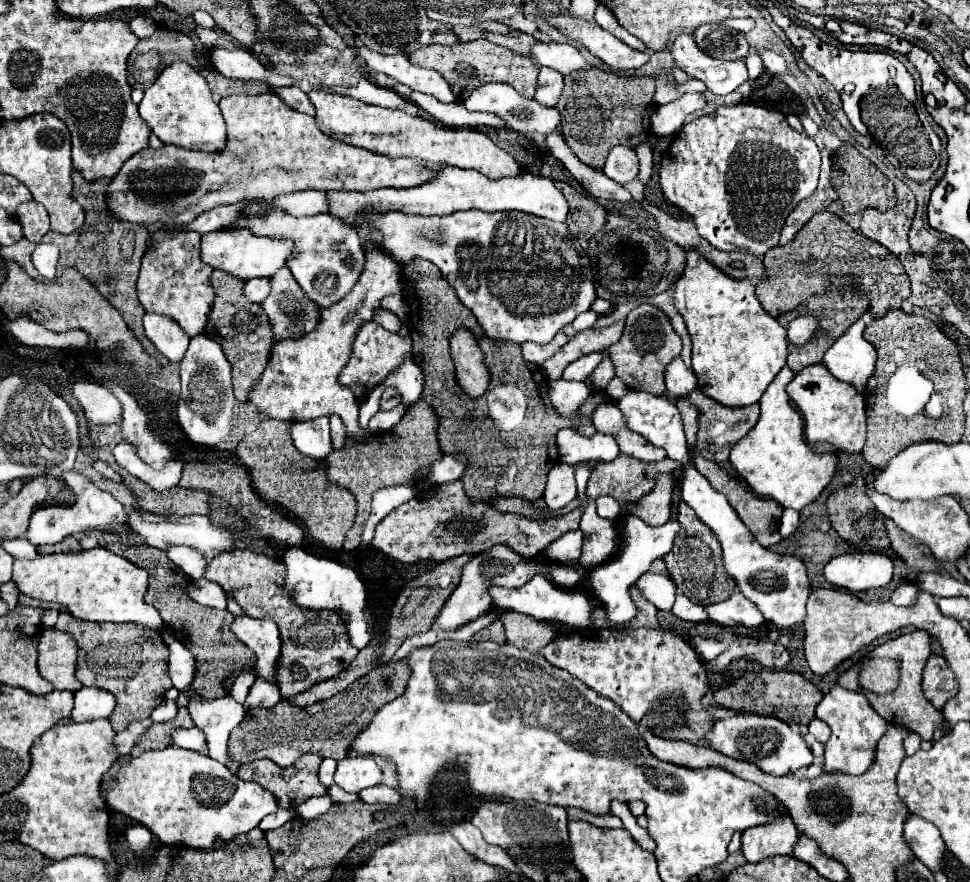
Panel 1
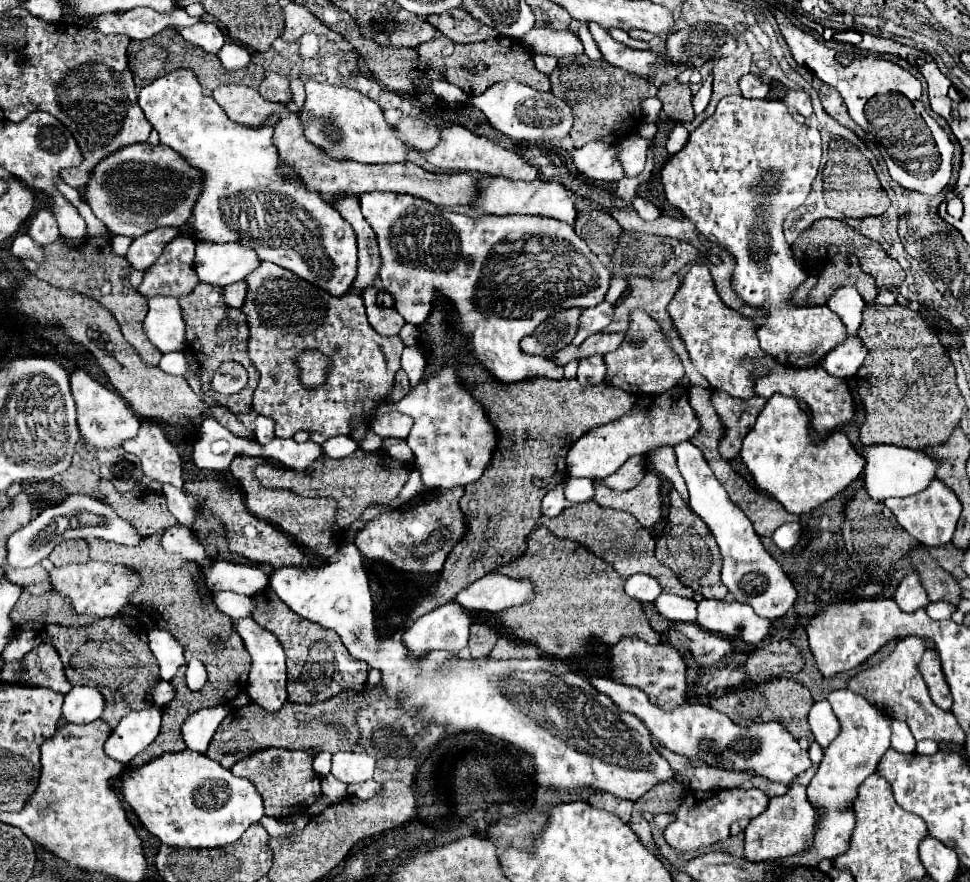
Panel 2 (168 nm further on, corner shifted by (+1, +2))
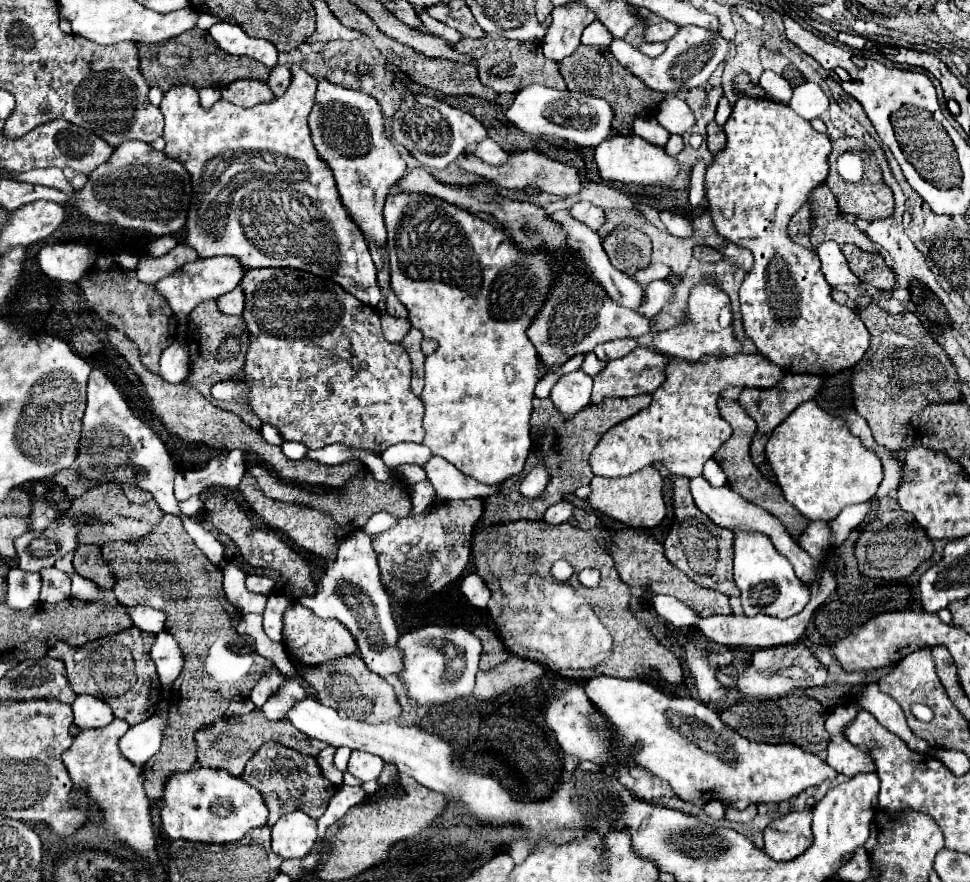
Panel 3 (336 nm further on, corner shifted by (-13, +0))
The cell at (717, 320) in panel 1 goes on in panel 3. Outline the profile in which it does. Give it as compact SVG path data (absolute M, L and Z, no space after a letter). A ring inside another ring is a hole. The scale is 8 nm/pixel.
M702 280L698 282L688 298L688 316L690 320L686 320L684 324L670 328L666 332L658 332L652 340L654 350L660 354L668 354L668 356L678 356L678 358L686 358L686 360L700 360L700 356L732 356L740 352L740 342L734 338L732 334L732 311L730 298L728 294L718 288L712 280Z

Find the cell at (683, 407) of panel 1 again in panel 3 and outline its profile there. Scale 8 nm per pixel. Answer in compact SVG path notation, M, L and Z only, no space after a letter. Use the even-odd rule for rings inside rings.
M720 398L718 400L718 408L720 408L720 416L734 428L734 434L730 436L730 440L726 444L722 444L720 450L716 452L716 462L726 472L728 486L730 488L736 488L736 492L740 492L744 498L748 498L748 502L758 504L760 508L766 508L768 512L772 512L786 526L786 530L792 534L792 538L798 538L804 532L804 528L808 526L808 518L802 516L792 504L786 502L786 498L782 496L780 486L778 484L772 484L770 480L766 480L760 474L760 470L754 466L752 458L750 458L750 444L752 444L752 438L756 434L756 422L744 412L744 408L738 402Z

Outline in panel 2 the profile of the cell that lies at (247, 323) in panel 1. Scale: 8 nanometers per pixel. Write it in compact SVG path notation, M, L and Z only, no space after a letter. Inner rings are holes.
M198 284L192 294L188 294L186 298L180 300L182 306L182 316L186 322L186 342L188 342L188 350L198 352L200 360L202 360L202 374L200 374L200 382L202 382L202 390L208 392L210 388L210 380L212 374L216 372L216 368L226 362L226 360L234 360L240 362L246 370L248 370L248 386L236 394L224 396L220 392L212 392L210 396L224 408L228 408L234 414L248 414L250 406L252 406L252 394L256 390L258 384L258 370L256 366L250 362L248 356L248 338L250 338L250 326L246 320L246 314L242 314L240 308L230 308L224 302L224 290L218 286L210 286L210 284Z

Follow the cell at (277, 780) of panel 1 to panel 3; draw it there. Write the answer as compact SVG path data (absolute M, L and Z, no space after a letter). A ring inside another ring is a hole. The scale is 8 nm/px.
M274 742L264 744L250 758L250 762L246 764L240 778L244 782L248 782L250 786L254 786L262 794L262 798L268 806L268 812L270 812L268 820L266 820L268 826L274 826L280 816L294 812L294 810L302 810L314 820L320 818L322 812L326 810L330 798L338 790L328 778L324 778L314 756L304 756L292 748L286 748L286 746L280 746Z

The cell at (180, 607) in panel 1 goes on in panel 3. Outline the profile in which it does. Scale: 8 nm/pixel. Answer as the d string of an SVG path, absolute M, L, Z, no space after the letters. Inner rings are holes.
M164 514L160 524L140 540L104 544L102 556L116 572L118 582L114 594L118 602L124 606L150 606L164 612L166 632L174 636L184 654L184 668L172 684L162 746L142 768L144 792L150 802L158 802L164 796L168 776L194 768L196 730L222 718L230 702L246 700L256 680L274 664L252 648L252 640L236 632L236 620L240 620L242 614L224 596L222 570L196 548L178 516Z

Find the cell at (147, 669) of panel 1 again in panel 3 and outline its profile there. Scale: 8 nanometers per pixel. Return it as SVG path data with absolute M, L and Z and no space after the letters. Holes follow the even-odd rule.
M132 626L120 634L106 636L100 642L102 646L94 650L92 644L72 648L66 642L60 642L54 644L46 656L64 662L66 678L76 694L90 694L104 700L114 710L116 718L124 718L130 726L150 718L160 700L160 680L148 654L148 640L144 642L144 632Z

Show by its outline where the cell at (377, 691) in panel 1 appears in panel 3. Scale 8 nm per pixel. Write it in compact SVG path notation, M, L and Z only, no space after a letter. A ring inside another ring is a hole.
M258 708L254 712L250 712L250 714L246 714L246 716L232 716L232 718L224 716L218 722L214 722L212 726L198 730L194 740L196 740L196 748L198 748L196 758L198 758L200 766L204 766L204 768L222 768L222 770L230 772L232 776L240 776L246 762L266 742L278 742L278 744L294 748L294 750L298 750L302 754L318 752L318 742L310 742L308 736L298 732L286 720L278 720L278 722L264 720L264 714ZM310 746L312 746L312 750L310 750Z

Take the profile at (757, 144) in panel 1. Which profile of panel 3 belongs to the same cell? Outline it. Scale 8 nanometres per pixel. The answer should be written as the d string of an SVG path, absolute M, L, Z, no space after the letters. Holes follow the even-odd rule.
M738 98L738 102L734 104L734 110L732 110L732 116L728 118L728 122L724 124L724 132L728 136L728 144L724 148L724 152L716 154L714 156L714 164L706 170L706 198L710 202L710 210L712 210L712 220L716 224L716 230L720 236L724 236L726 240L730 242L736 242L748 250L752 250L754 254L754 268L746 274L742 286L740 286L740 314L742 314L742 324L744 324L744 334L746 338L754 340L758 352L770 360L772 364L784 368L784 372L790 372L790 374L816 374L816 376L834 376L838 374L840 370L846 370L846 368L852 368L856 366L864 352L868 350L870 346L870 334L864 326L864 322L860 320L858 312L854 312L852 308L848 306L840 306L832 300L830 292L832 288L826 284L826 278L824 274L820 272L820 258L816 256L814 250L808 250L804 246L798 246L794 244L792 240L788 240L788 234L786 234L786 226L788 226L788 220L794 216L794 212L808 200L808 194L818 188L826 176L828 176L828 156L832 152L832 144L830 144L830 138L826 134L820 134L816 132L810 122L802 116L798 116L788 104L782 104L782 102L774 102L770 98Z

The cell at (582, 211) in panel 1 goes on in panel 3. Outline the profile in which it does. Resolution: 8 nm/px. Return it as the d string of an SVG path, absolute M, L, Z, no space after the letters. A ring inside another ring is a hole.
M632 226L616 228L608 238L602 240L602 246L612 266L630 278L634 278L638 270L648 268L650 264L652 242L644 232Z

